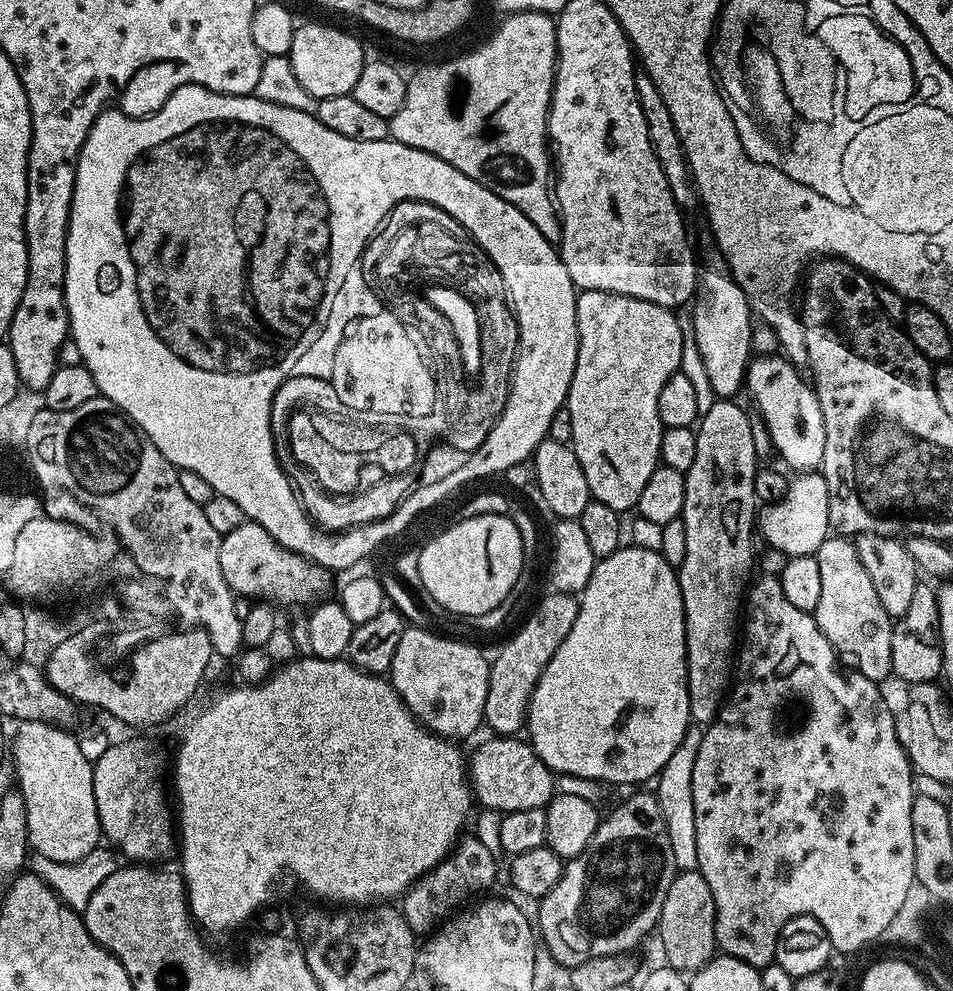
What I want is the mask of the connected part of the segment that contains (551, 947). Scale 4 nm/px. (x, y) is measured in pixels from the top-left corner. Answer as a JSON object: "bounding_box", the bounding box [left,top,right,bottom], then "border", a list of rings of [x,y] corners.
{"bounding_box":[536,790,678,970],"border":[[[644,790],[635,791],[638,793],[622,801],[601,819],[586,850],[565,863],[558,885],[539,901],[536,924],[542,930],[543,945],[562,968],[569,970],[592,957],[627,953],[659,923],[662,902],[666,902],[666,893],[669,892],[670,882],[674,882],[678,869],[662,806],[655,793],[640,791]]]}

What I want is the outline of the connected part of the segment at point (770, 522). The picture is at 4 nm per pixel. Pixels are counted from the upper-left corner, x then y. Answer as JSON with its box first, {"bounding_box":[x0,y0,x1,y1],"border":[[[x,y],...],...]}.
{"bounding_box":[758,470,830,557],"border":[[[816,470],[793,475],[783,498],[765,503],[759,509],[758,531],[766,538],[768,547],[782,550],[788,557],[815,556],[818,546],[830,535],[828,491],[823,475]]]}

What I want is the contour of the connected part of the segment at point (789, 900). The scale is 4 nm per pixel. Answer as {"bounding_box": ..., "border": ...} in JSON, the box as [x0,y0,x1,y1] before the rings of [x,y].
{"bounding_box":[694,574,916,970],"border":[[[760,574],[751,581],[750,587],[746,592],[746,611],[743,613],[742,620],[742,643],[738,648],[738,680],[741,680],[741,684],[738,685],[739,683],[737,683],[731,689],[726,703],[721,708],[719,714],[716,715],[716,719],[704,728],[704,737],[698,746],[698,758],[694,762],[694,818],[696,819],[696,829],[698,830],[698,862],[696,863],[696,868],[702,874],[702,878],[706,878],[707,884],[710,885],[710,894],[714,894],[716,942],[719,951],[723,955],[741,959],[742,962],[749,963],[750,966],[762,970],[765,966],[775,961],[776,943],[780,937],[780,931],[786,926],[786,922],[790,922],[790,918],[813,916],[814,918],[818,918],[818,922],[822,922],[822,926],[830,938],[833,949],[845,954],[851,954],[851,952],[858,951],[859,948],[866,947],[870,942],[878,941],[882,930],[889,925],[898,910],[901,909],[902,902],[905,901],[906,890],[909,889],[910,884],[916,879],[916,871],[914,870],[914,830],[910,830],[910,810],[912,809],[912,801],[914,799],[914,791],[912,792],[914,768],[909,763],[908,755],[899,742],[898,734],[896,733],[896,716],[894,712],[888,709],[888,704],[884,701],[883,694],[876,689],[879,688],[877,681],[867,680],[866,677],[859,674],[843,676],[840,673],[840,668],[836,665],[838,653],[833,648],[832,643],[822,634],[822,630],[818,630],[815,615],[798,610],[798,606],[793,606],[782,594],[782,586],[777,577]]]}

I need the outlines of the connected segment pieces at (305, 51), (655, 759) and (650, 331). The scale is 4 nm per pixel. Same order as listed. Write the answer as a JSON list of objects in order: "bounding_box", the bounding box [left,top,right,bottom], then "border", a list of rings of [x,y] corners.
[{"bounding_box":[287,23,366,100],"border":[[[301,23],[294,34],[287,58],[292,63],[294,75],[302,89],[316,100],[334,98],[338,94],[349,94],[362,66],[366,63],[364,48],[348,32],[340,28],[331,28],[328,24]]]},{"bounding_box":[527,546,692,786],"border":[[[621,546],[617,552],[610,554],[606,559],[597,560],[590,574],[590,582],[586,582],[578,599],[580,609],[578,618],[574,618],[574,627],[570,630],[570,634],[566,634],[566,642],[562,642],[562,646],[554,650],[554,658],[550,658],[546,670],[542,670],[532,696],[528,700],[527,739],[538,754],[538,758],[546,762],[546,766],[553,774],[577,775],[578,778],[600,781],[604,786],[610,786],[610,784],[643,785],[640,784],[643,780],[650,779],[651,781],[659,777],[666,762],[670,762],[670,754],[678,750],[678,742],[682,742],[692,720],[688,697],[688,655],[684,637],[684,603],[680,593],[680,577],[677,569],[668,565],[666,558],[660,552],[642,550],[635,546]]]},{"bounding_box":[566,290,686,514],"border":[[[590,290],[581,291],[576,298],[576,329],[578,330],[578,358],[574,366],[574,374],[570,382],[570,390],[566,407],[570,414],[570,430],[572,431],[572,449],[582,466],[582,474],[586,474],[586,482],[592,491],[592,499],[610,506],[610,510],[621,514],[627,513],[626,510],[635,509],[638,498],[642,498],[642,490],[646,487],[646,482],[650,474],[660,464],[660,447],[662,446],[662,434],[664,433],[664,424],[658,418],[658,394],[662,394],[662,386],[673,374],[680,370],[682,354],[686,350],[686,332],[680,329],[680,324],[676,321],[677,313],[671,308],[663,308],[654,302],[645,300],[635,300],[622,294],[610,294],[609,292],[599,292]]]}]

